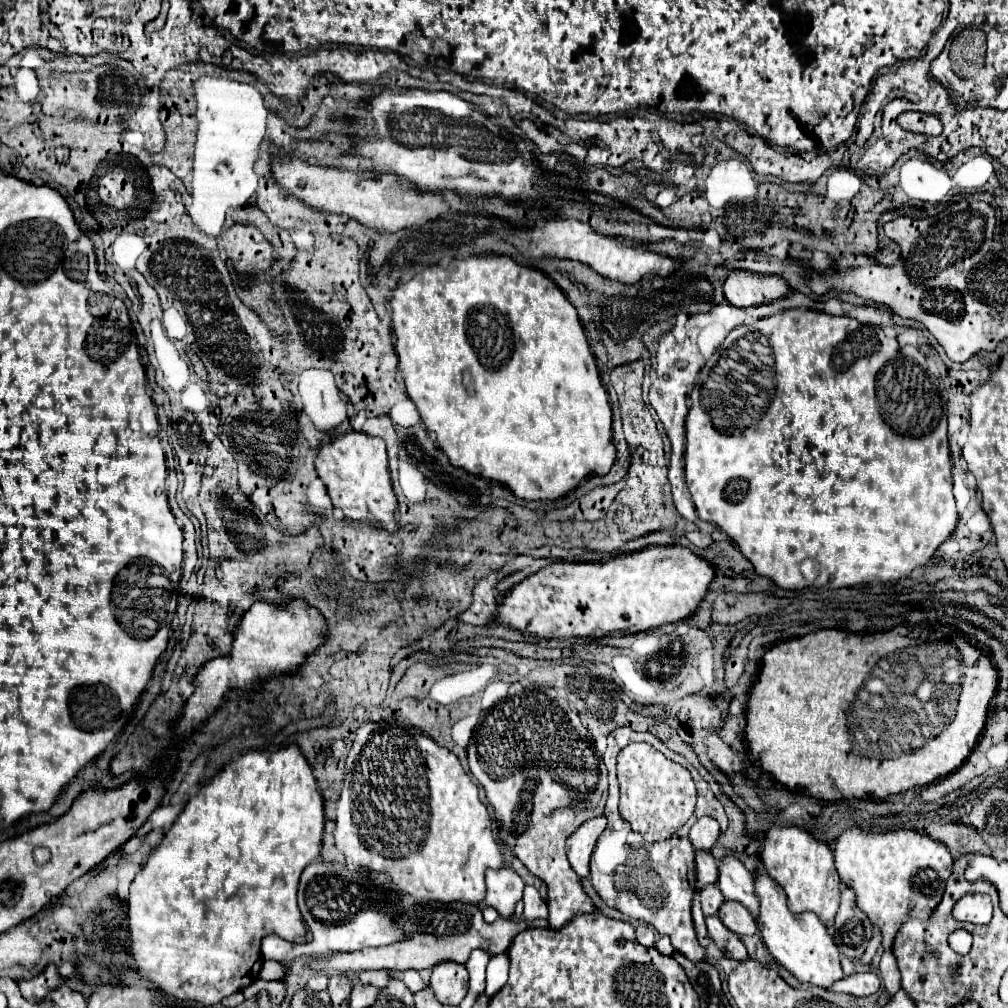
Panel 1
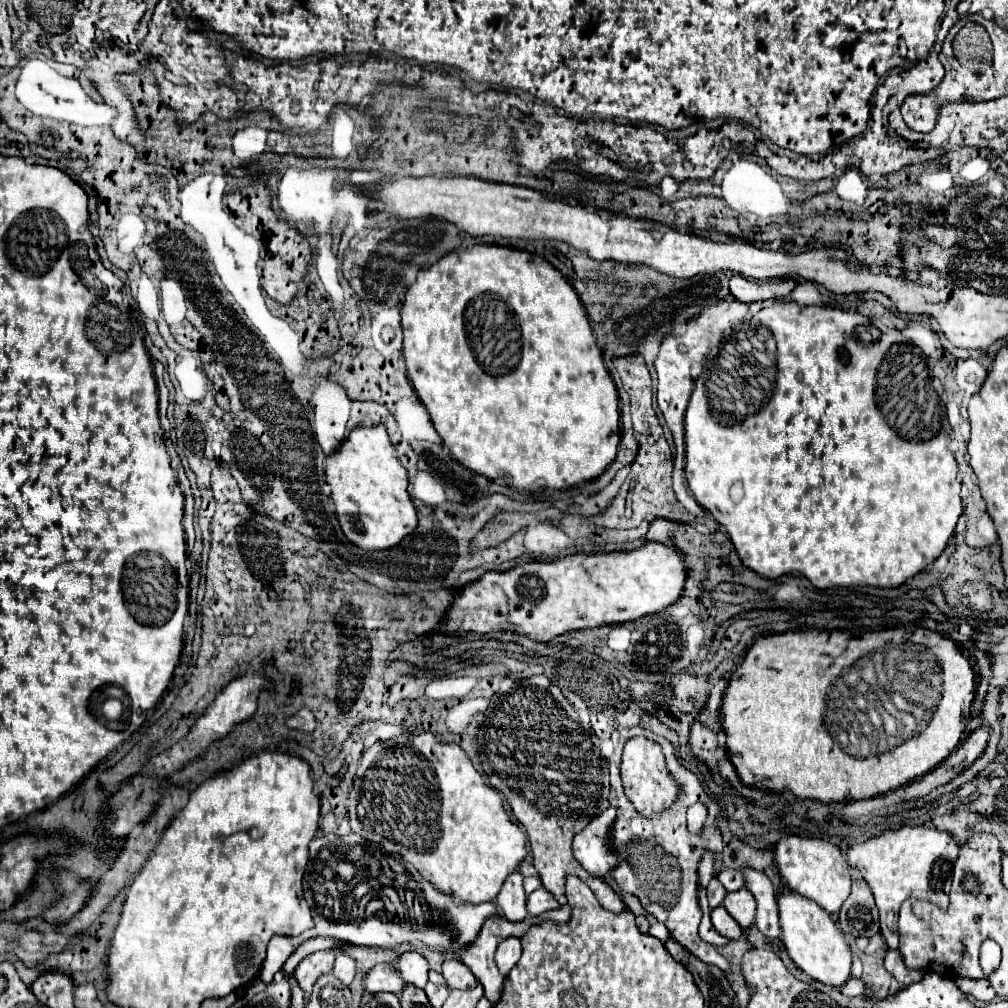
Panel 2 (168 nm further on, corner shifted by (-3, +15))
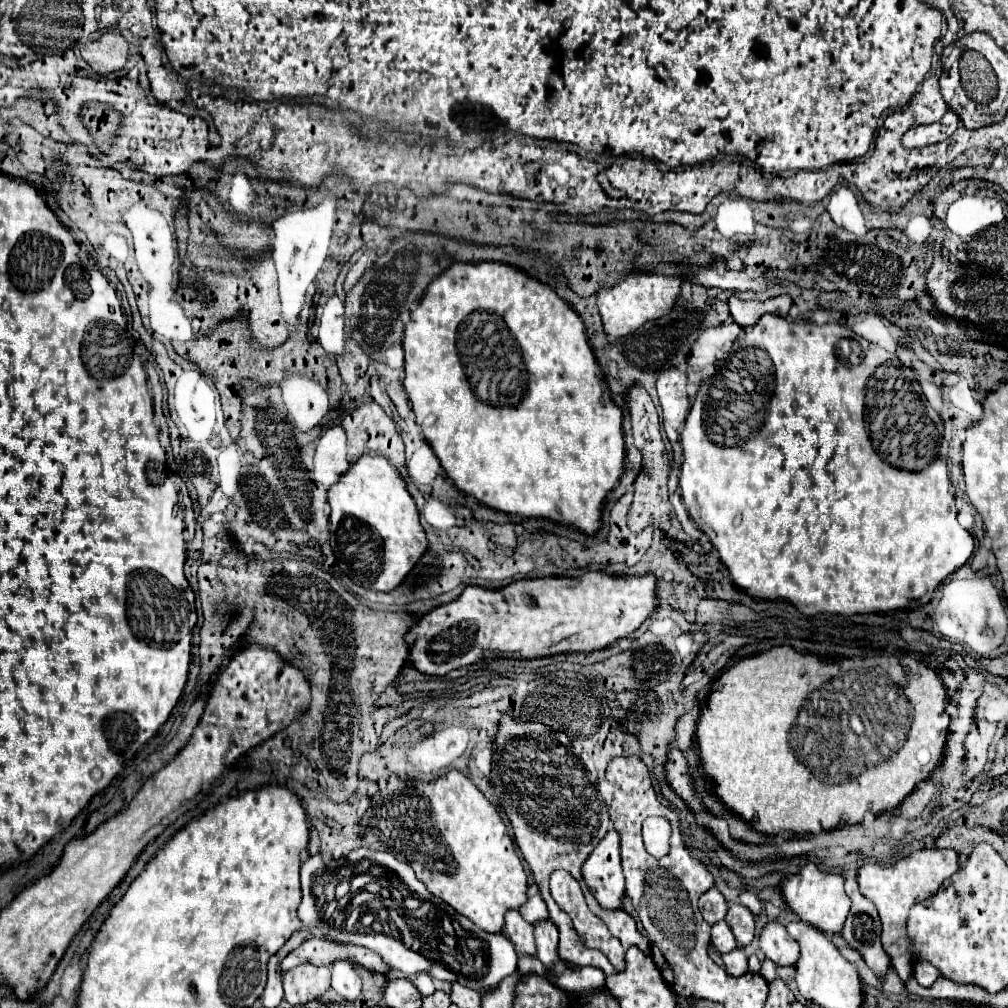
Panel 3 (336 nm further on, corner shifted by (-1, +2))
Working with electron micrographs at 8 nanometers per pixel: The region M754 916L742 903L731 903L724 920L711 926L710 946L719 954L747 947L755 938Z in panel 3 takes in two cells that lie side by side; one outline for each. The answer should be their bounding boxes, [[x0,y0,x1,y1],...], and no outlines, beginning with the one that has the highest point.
[[724,902,755,947],[710,920,740,954]]

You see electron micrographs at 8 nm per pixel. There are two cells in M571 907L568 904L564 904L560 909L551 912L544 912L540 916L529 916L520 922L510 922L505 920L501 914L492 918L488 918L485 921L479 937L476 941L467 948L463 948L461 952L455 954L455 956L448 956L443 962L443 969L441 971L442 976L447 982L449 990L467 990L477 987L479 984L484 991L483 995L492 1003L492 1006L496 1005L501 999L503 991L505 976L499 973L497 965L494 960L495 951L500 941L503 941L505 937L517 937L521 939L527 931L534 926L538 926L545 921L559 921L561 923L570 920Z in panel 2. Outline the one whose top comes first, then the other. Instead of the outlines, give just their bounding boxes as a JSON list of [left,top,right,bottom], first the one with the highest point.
[[455,904,571,1006],[441,956,479,990]]

